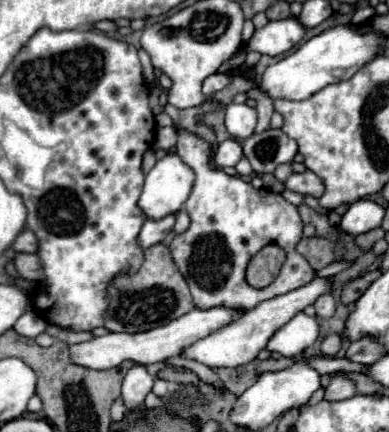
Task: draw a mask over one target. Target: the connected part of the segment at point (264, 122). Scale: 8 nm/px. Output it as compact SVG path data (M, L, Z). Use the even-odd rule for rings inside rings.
M248 90L248 96L252 100L256 100L256 110L258 110L258 126L256 126L256 132L264 132L270 126L270 116L274 112L272 100L268 96L262 96L262 92L258 92L258 90Z

